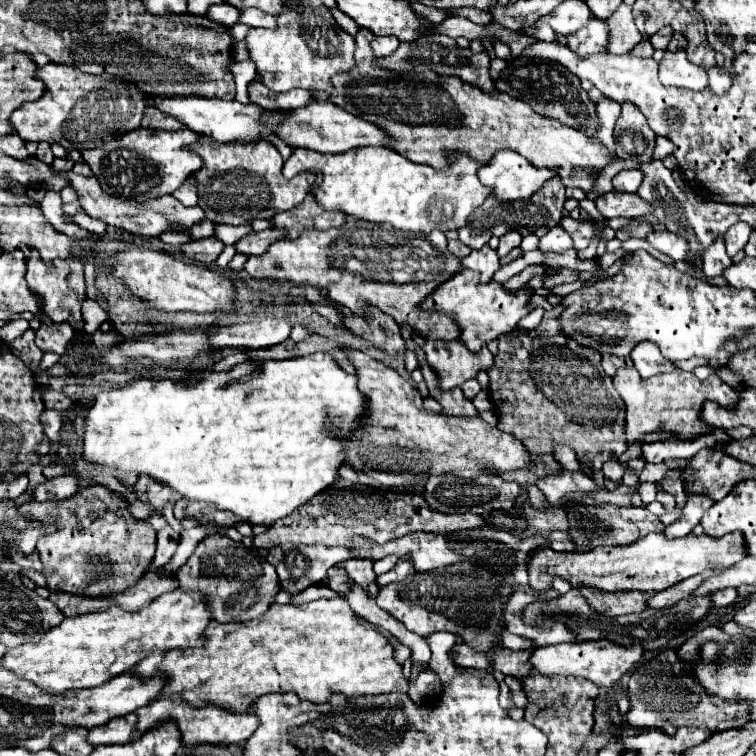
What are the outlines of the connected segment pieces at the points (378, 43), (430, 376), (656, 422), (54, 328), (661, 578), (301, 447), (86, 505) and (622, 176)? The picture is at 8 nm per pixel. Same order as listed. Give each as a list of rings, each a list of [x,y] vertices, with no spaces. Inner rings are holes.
[[[375,36],[373,42],[371,42],[375,56],[387,56],[387,54],[395,52],[397,46],[399,46],[397,36]]]
[[[427,364],[423,366],[421,372],[423,372],[423,378],[425,378],[427,386],[429,386],[431,396],[443,406],[443,414],[445,416],[479,416],[477,408],[473,406],[471,400],[465,398],[461,388],[453,388],[449,392],[443,392],[443,390],[437,388],[437,376]]]
[[[621,368],[617,370],[613,384],[627,406],[627,418],[625,418],[627,450],[623,454],[623,462],[641,458],[643,438],[649,432],[669,432],[671,438],[675,440],[709,432],[711,428],[699,420],[699,412],[705,400],[715,400],[717,404],[723,406],[737,402],[737,392],[731,386],[727,386],[717,374],[711,374],[707,380],[699,380],[691,372],[669,372],[643,380],[635,368]]]
[[[61,322],[61,324],[41,324],[36,331],[35,343],[43,352],[55,352],[55,354],[65,354],[67,344],[73,340],[75,330],[71,324]]]
[[[731,532],[723,538],[711,538],[707,534],[687,534],[683,538],[667,540],[663,534],[647,534],[629,546],[601,546],[591,552],[555,552],[549,546],[535,548],[527,564],[529,586],[541,594],[553,588],[553,580],[563,578],[573,588],[595,588],[601,592],[623,590],[665,590],[685,578],[703,574],[707,570],[725,570],[745,556],[741,532]]]
[[[315,352],[315,354],[303,356],[303,358],[289,358],[289,360],[267,360],[261,364],[261,374],[257,378],[251,378],[249,374],[255,370],[255,366],[257,366],[255,362],[243,362],[229,372],[201,374],[203,382],[199,382],[195,386],[181,386],[179,382],[173,382],[173,380],[141,378],[141,380],[131,382],[125,388],[119,388],[113,392],[101,392],[95,398],[95,404],[87,408],[85,432],[83,432],[83,460],[89,464],[111,466],[111,468],[119,468],[125,472],[133,472],[137,476],[141,476],[141,474],[151,476],[153,480],[177,490],[185,498],[215,504],[215,508],[219,508],[219,510],[231,510],[235,516],[247,520],[253,526],[271,526],[273,522],[293,514],[311,496],[315,496],[323,488],[331,486],[339,478],[337,468],[345,462],[345,446],[341,444],[341,440],[335,440],[333,436],[335,434],[347,436],[347,434],[351,434],[353,428],[359,426],[359,420],[365,414],[365,398],[357,390],[357,378],[353,374],[343,372],[335,364],[331,354],[327,354],[327,352]]]
[[[91,486],[63,502],[27,502],[19,506],[19,514],[27,520],[55,526],[57,530],[39,540],[37,552],[43,562],[43,574],[51,590],[107,596],[133,586],[155,554],[155,532],[149,524],[135,520],[125,508],[125,500],[105,486]]]
[[[641,170],[619,172],[613,178],[613,190],[617,190],[617,192],[637,192],[641,180],[643,180],[643,172]]]

